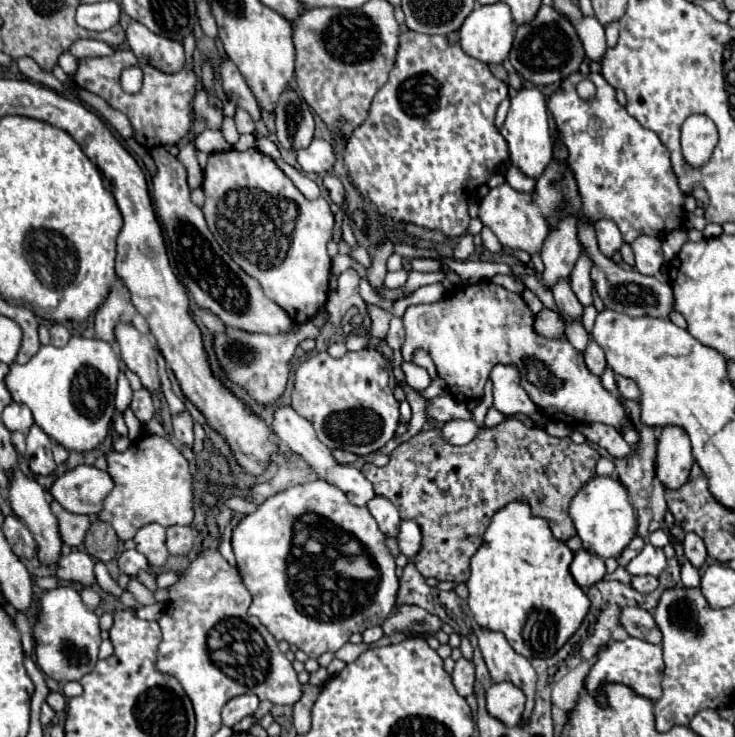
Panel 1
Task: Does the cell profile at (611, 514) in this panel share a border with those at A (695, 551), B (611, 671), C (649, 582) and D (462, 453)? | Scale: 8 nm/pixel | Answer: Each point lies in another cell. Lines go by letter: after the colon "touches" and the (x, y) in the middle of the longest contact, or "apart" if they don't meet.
A: apart
B: apart
C: apart
D: touches (571, 500)

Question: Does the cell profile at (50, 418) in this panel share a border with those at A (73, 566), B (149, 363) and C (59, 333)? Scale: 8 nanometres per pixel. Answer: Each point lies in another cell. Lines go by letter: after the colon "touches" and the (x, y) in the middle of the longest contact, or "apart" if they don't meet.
A: apart
B: touches (119, 357)
C: touches (62, 345)

